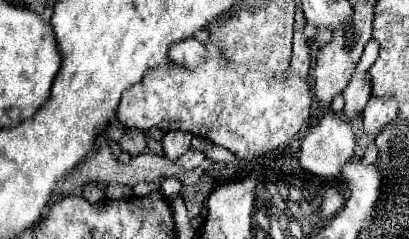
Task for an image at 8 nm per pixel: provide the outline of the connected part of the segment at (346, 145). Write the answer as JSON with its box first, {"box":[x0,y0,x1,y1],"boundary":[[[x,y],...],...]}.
{"box":[300,113,354,177],"boundary":[[[328,113],[318,125],[310,127],[306,137],[302,139],[300,145],[300,165],[312,173],[312,175],[320,175],[320,177],[338,177],[344,163],[354,155],[354,129],[352,125],[336,113]]]}

